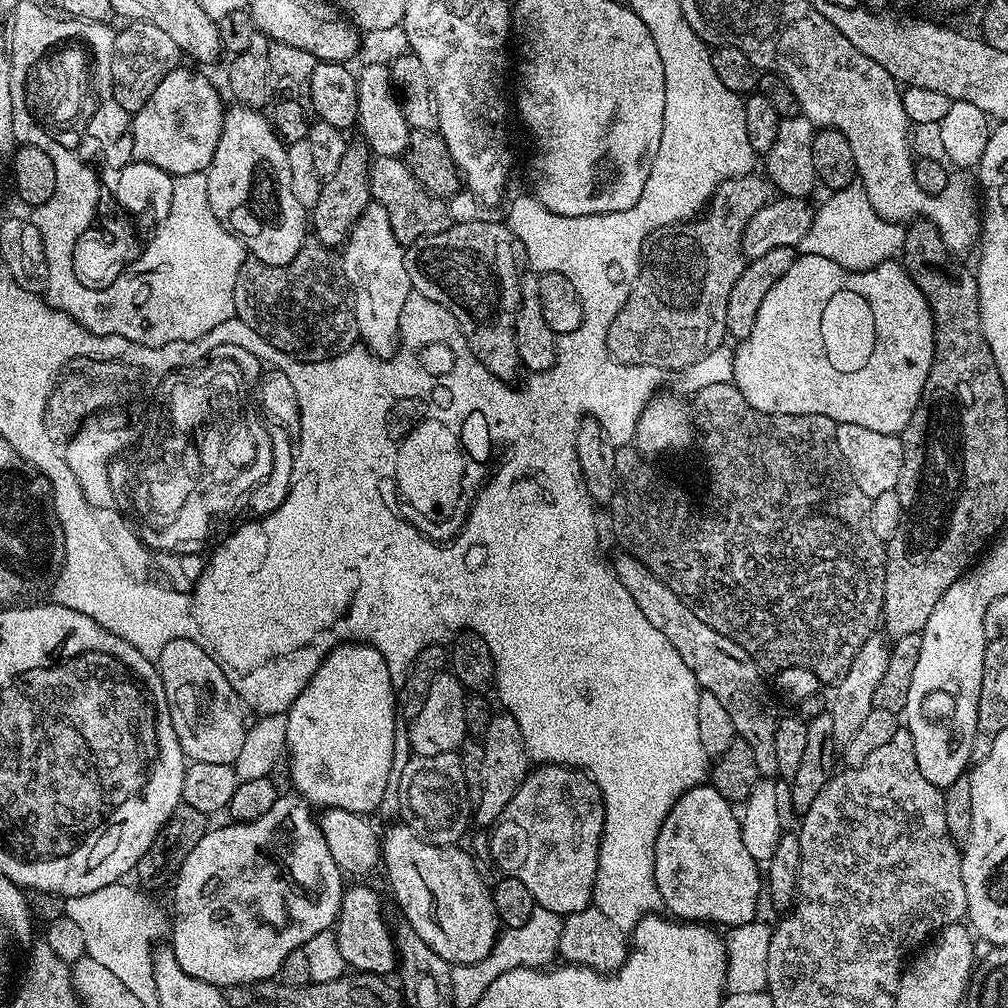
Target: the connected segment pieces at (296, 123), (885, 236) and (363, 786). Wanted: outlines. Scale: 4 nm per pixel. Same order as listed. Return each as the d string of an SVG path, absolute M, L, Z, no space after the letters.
M275 42L268 45L268 61L270 62L270 94L266 105L266 115L274 134L285 145L299 140L307 140L308 131L314 123L314 113L310 102L310 74L318 62L306 50L298 50L298 46L286 46Z
M853 182L846 188L837 188L829 196L832 197L812 213L810 230L806 230L806 238L802 238L798 245L801 253L830 258L830 262L838 262L838 266L848 268L852 272L865 272L867 268L873 268L887 260L896 260L903 253L905 225L882 218L878 210L870 206L870 198L859 183Z
M346 643L338 644L331 652L325 656L323 662L318 666L318 670L310 678L310 682L298 694L298 698L292 703L287 711L288 721L286 722L286 762L288 760L288 772L292 775L292 784L309 800L312 804L317 804L320 810L330 808L341 808L344 811L369 814L384 800L384 795L388 792L388 779L393 779L392 763L396 760L396 720L398 721L398 692L394 687L394 677L386 666L386 658L377 648L372 648L368 644Z

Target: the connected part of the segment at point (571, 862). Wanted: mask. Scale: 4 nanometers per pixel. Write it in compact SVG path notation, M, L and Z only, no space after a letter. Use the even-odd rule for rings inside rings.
M542 764L529 771L514 798L506 802L506 810L502 810L496 823L491 825L488 848L503 875L518 878L518 882L534 894L539 907L557 912L563 918L592 904L603 829L604 799L591 776L562 764Z

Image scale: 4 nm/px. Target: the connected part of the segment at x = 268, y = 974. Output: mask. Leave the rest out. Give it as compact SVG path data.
M277 798L272 809L262 818L258 818L254 824L224 822L217 832L209 834L208 840L198 841L192 850L185 854L184 861L180 864L180 873L176 876L176 893L172 896L173 913L171 912L174 919L170 924L171 935L174 934L176 937L170 941L170 947L174 958L178 958L178 966L182 966L186 974L190 974L190 978L198 978L221 990L229 990L228 988L234 987L235 984L255 986L273 979L279 973L282 958L286 958L286 954L312 943L314 937L333 927L339 915L340 899L344 893L344 885L342 886L340 879L342 879L342 873L335 864L334 858L331 857L326 838L320 832L319 823L314 822L314 816L312 820L311 814L296 800Z

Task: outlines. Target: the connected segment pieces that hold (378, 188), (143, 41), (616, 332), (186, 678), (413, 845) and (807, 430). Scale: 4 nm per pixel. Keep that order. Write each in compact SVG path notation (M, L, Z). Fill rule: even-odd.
M376 156L368 165L368 185L372 191L371 199L386 210L394 238L402 245L413 244L423 236L433 236L451 228L454 220L448 217L448 208L443 199L433 196L420 185L408 171L407 163L399 156Z
M144 20L127 26L129 28L119 29L114 38L112 92L123 110L135 114L139 108L146 106L146 98L154 94L158 82L162 82L162 78L166 78L166 74L170 74L181 63L182 53L174 38L170 38L166 30L158 30L158 26Z
M756 175L722 182L706 205L707 214L685 220L682 224L667 224L648 235L640 251L640 273L626 298L626 306L622 306L614 322L610 322L608 353L612 359L619 364L667 365L672 370L683 370L702 358L705 352L725 343L728 330L726 301L746 263L742 237L748 220L754 218L754 214L774 196L772 181Z
M186 638L166 642L158 658L158 671L166 690L170 722L174 722L174 734L178 734L185 757L192 762L233 765L242 749L246 712L226 674L222 674L203 643Z
M396 822L393 828L382 832L382 868L388 871L388 884L392 887L392 896L398 907L404 911L403 919L438 954L449 964L473 964L486 954L490 954L496 945L496 937L502 931L502 925L496 911L489 885L484 885L476 864L460 849L460 846L441 846L428 844L421 836L416 836L407 824Z
M729 382L726 384L706 386L705 389L699 389L691 397L690 411L694 417L694 428L696 433L689 443L681 445L678 448L670 446L666 450L657 450L654 456L654 470L650 470L648 464L644 464L640 460L639 448L631 444L620 446L616 449L616 457L618 458L618 497L616 497L616 528L619 528L620 538L628 548L635 549L635 556L641 562L648 560L648 569L655 574L662 582L666 582L670 586L670 590L674 590L674 594L681 596L690 606L690 610L694 610L694 614L698 614L698 618L702 618L702 622L706 622L706 626L710 626L714 630L718 630L718 634L726 634L726 638L730 638L734 642L738 642L738 646L742 646L742 650L746 650L746 654L750 654L752 661L756 663L757 668L768 674L775 674L789 668L790 666L802 666L806 670L810 670L820 679L821 685L835 686L842 678L846 678L846 670L850 670L850 662L854 662L854 654L858 654L858 650L862 650L863 642L866 642L868 636L873 635L872 628L879 625L882 618L882 609L885 600L885 578L886 578L886 558L888 557L887 543L876 537L875 531L871 525L871 507L872 497L870 497L853 478L849 464L842 457L842 450L838 450L838 442L836 441L835 420L829 416L822 414L766 414L754 410L750 406L750 402L746 402L746 398L742 398L742 394L737 390L736 385Z

